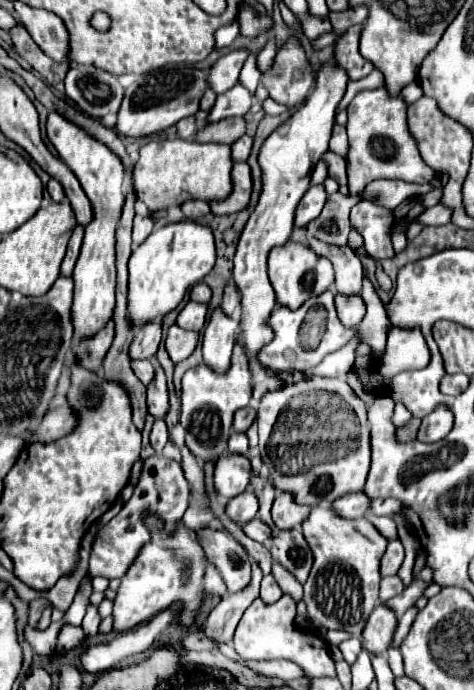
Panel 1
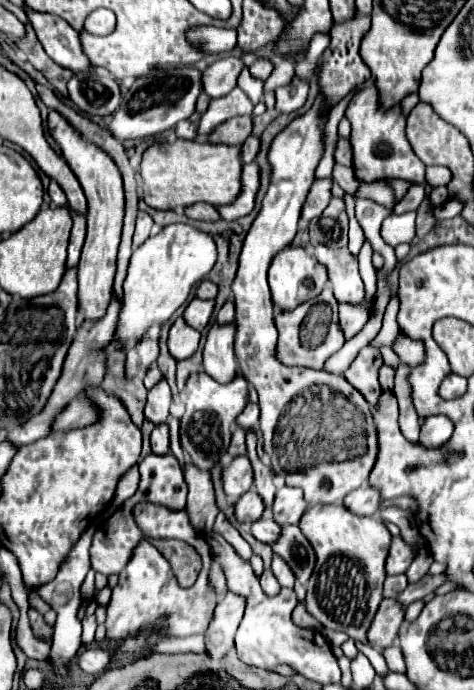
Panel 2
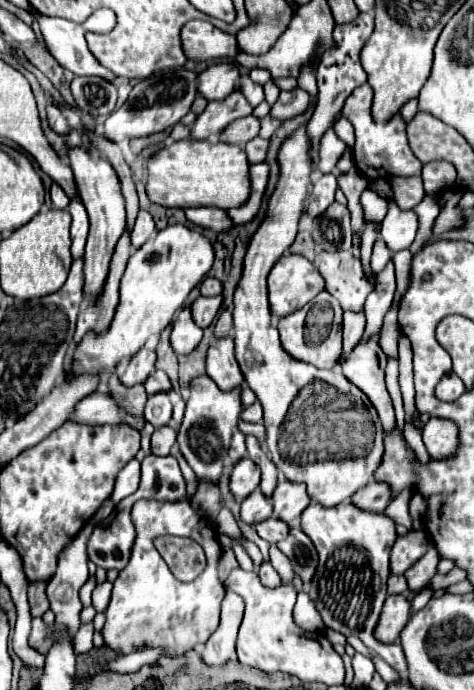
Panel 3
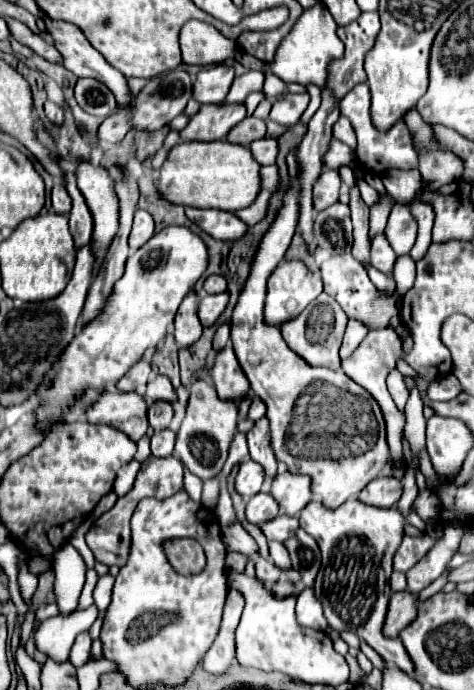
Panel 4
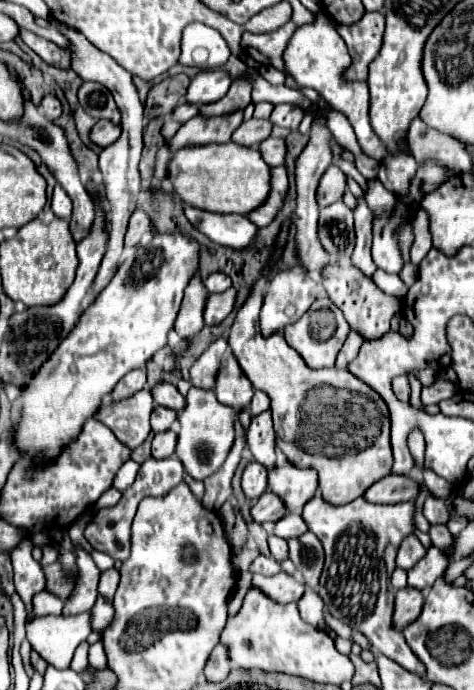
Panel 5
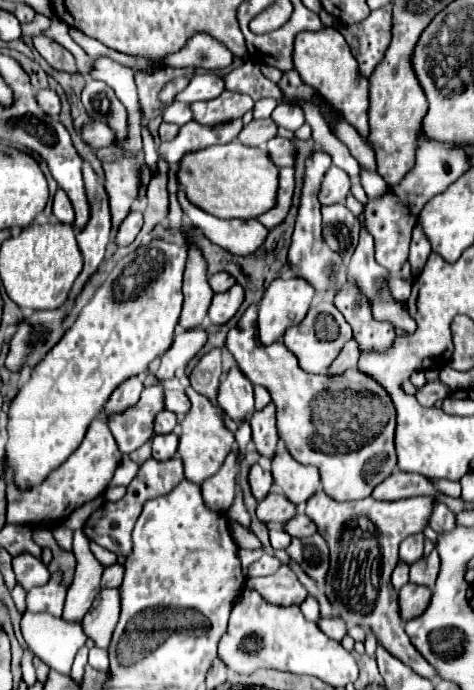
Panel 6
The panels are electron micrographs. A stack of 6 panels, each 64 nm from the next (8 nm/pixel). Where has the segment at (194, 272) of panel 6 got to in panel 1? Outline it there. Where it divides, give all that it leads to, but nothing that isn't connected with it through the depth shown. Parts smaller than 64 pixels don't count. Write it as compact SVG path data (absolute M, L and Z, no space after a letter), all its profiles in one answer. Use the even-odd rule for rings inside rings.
M176 324L170 326L168 336L166 336L166 350L168 350L170 360L172 360L174 364L186 360L186 358L194 352L196 342L198 342L198 332L180 330Z

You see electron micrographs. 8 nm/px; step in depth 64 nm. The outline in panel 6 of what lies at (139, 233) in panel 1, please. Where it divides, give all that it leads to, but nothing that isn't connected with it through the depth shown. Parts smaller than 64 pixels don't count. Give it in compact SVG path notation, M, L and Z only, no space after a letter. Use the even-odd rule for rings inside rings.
M130 212L128 218L122 222L118 234L116 234L116 246L128 246L134 242L134 238L138 236L138 232L142 230L144 220L140 212Z

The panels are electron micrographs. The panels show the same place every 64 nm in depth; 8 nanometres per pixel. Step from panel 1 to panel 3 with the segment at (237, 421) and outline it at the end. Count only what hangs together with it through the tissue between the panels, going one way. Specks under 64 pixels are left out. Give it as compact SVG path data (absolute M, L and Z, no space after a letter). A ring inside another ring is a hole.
M254 402L252 406L248 406L242 416L240 416L244 422L262 422L262 406L260 402Z

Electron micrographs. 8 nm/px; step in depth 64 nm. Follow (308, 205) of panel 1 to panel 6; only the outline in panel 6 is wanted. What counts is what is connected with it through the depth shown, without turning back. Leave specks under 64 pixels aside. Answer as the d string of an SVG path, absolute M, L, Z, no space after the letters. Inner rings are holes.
M332 166L324 180L322 180L322 188L318 194L320 204L336 204L336 202L344 202L346 194L350 192L350 178L344 170Z

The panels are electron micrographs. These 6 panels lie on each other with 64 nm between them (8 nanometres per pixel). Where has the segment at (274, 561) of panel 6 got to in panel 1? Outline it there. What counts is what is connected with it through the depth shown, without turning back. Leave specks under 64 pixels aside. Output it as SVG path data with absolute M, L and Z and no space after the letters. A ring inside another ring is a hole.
M268 574L268 576L264 576L264 578L262 578L260 598L262 598L262 602L264 602L264 604L274 604L276 600L280 600L280 598L282 598L282 590L280 590L280 586L276 584L276 580L274 580L274 576L272 576L272 574Z

